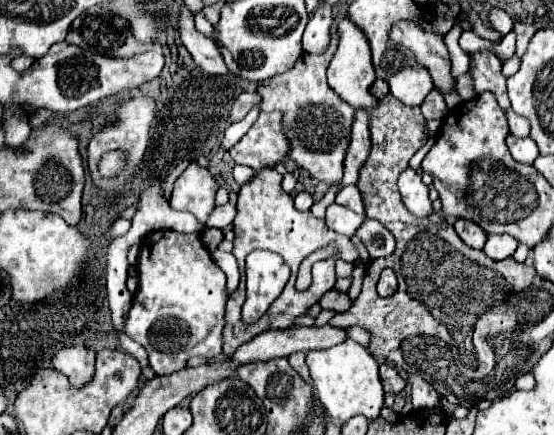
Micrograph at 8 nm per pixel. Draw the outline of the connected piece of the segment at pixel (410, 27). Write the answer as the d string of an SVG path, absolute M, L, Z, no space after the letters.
M404 20L392 28L392 42L394 46L414 52L416 60L432 74L438 92L446 94L452 90L454 80L450 74L450 56L442 36L424 32L416 20Z

